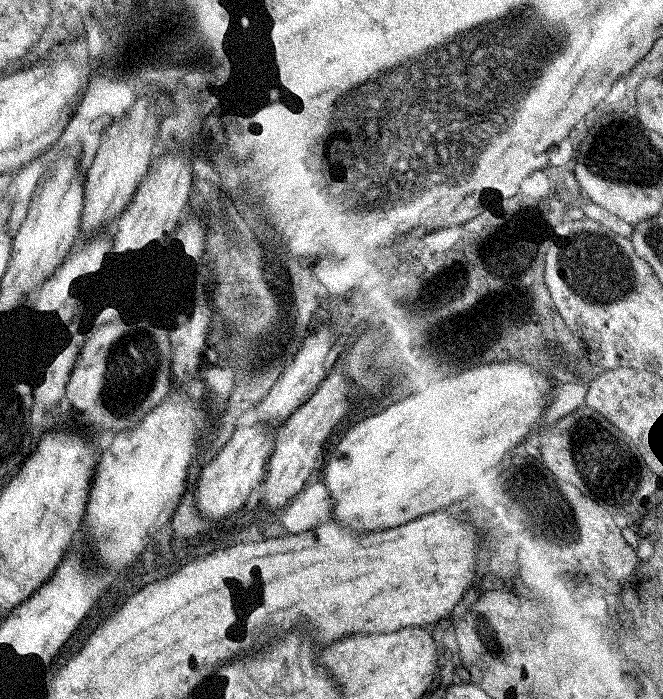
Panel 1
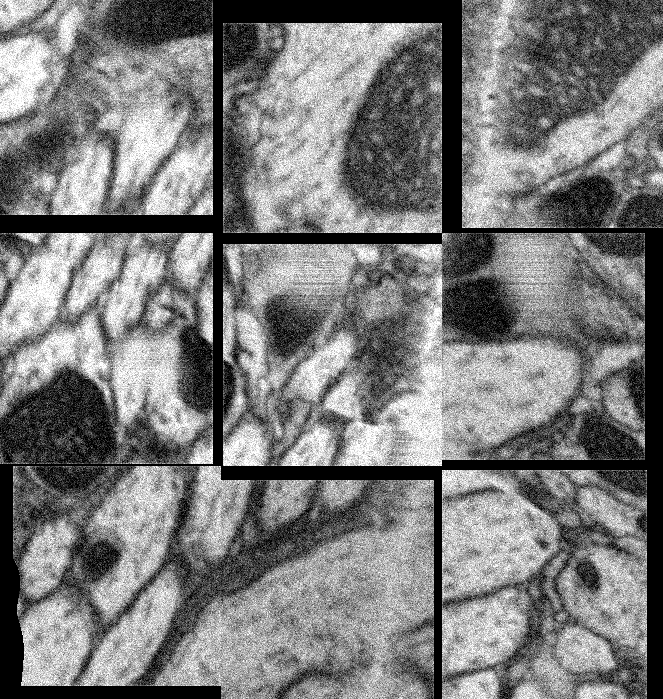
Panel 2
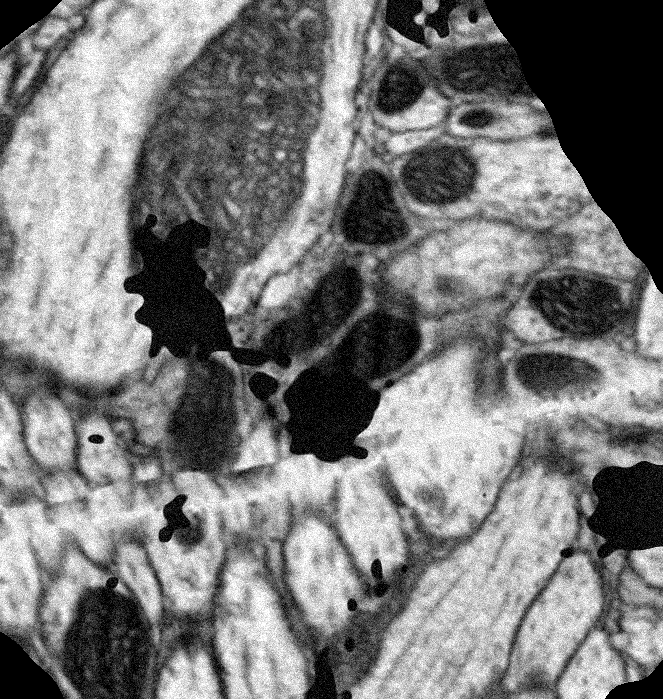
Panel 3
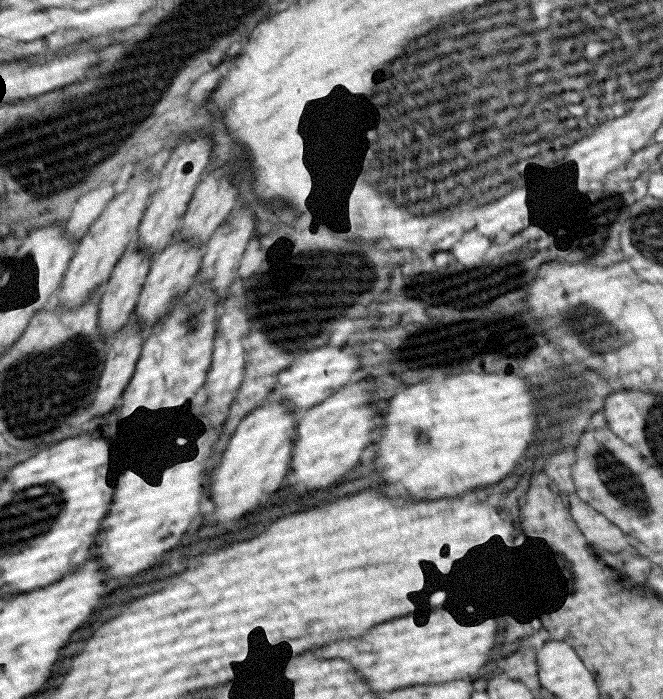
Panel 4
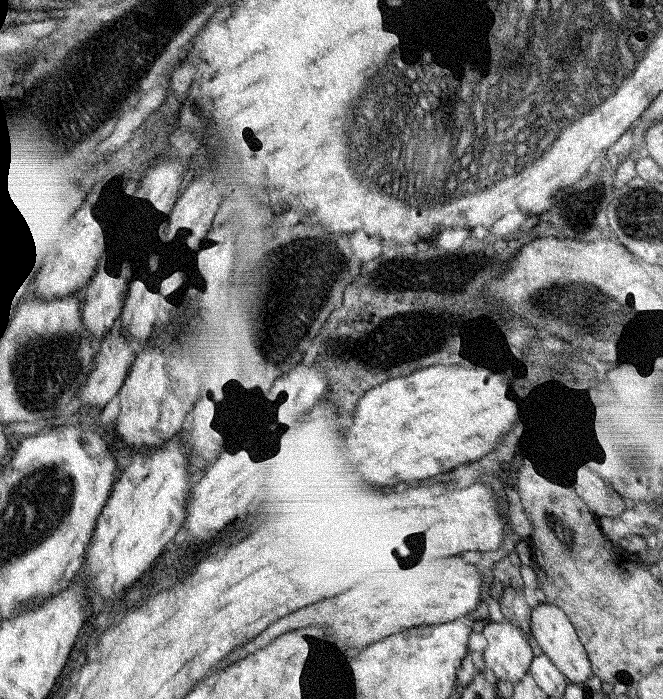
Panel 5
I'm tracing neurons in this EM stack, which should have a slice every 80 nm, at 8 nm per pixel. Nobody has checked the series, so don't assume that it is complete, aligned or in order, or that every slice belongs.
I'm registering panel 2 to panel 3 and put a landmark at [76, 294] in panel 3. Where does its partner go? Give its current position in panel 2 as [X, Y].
[287, 131]

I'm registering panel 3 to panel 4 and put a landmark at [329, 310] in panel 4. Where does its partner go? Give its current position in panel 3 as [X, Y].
[223, 432]

